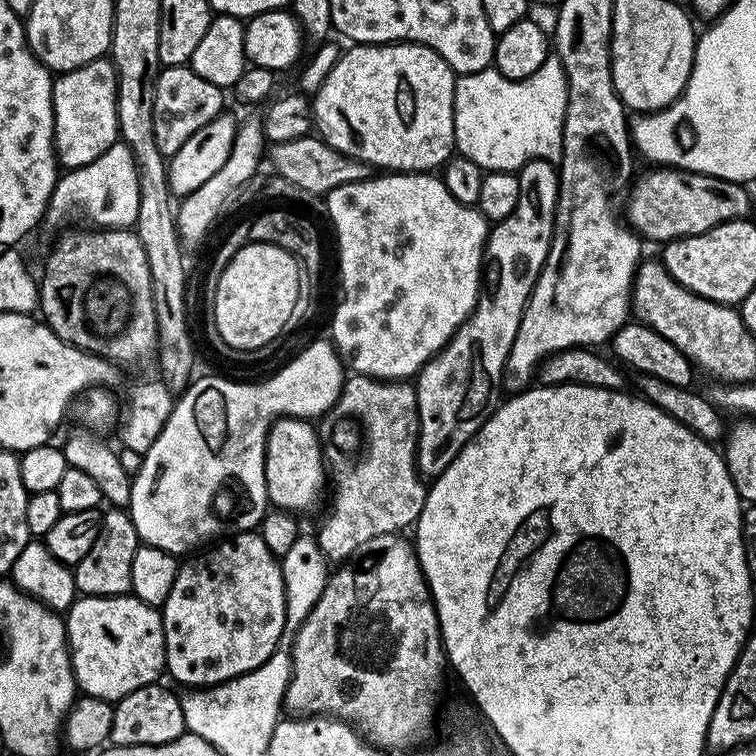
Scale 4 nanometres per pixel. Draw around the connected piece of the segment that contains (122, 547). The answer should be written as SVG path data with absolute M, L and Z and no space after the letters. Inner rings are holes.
M109 507L100 517L98 538L82 562L74 565L76 591L86 596L126 596L132 590L134 554L142 546L131 511ZM108 511L108 512L107 512Z

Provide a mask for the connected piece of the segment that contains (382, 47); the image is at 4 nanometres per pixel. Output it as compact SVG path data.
M357 44L349 49L349 52L348 49L341 51L340 61L311 101L314 128L320 139L350 158L389 173L431 173L447 164L456 146L454 86L457 73L433 48L424 44Z

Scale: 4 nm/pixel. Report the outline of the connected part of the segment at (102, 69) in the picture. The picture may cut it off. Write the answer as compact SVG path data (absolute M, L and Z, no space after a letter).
M111 59L86 62L86 66L59 73L52 81L52 113L52 142L56 146L56 158L61 169L85 168L90 162L97 160L109 146L117 143L120 127L116 113L116 68Z

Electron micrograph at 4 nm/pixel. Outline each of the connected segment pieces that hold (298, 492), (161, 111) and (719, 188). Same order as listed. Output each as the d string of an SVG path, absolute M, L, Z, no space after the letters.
M282 416L270 426L266 454L264 455L264 477L269 501L277 509L301 514L308 512L320 500L326 488L326 461L320 443L320 434L307 419L299 416Z
M164 66L161 67L158 86L154 94L154 138L158 141L158 150L166 158L178 154L182 146L190 139L190 134L202 130L206 122L213 120L215 116L225 111L225 89L214 86L214 82L206 82L206 78L198 78L191 66Z
M653 167L652 172L644 172L635 177L630 191L626 196L626 220L629 225L645 241L660 240L667 242L677 240L683 236L702 234L722 222L739 220L747 217L748 207L752 200L748 197L747 187L744 184L735 184L722 178L714 178L710 174L698 174L697 172L681 172L678 168Z

